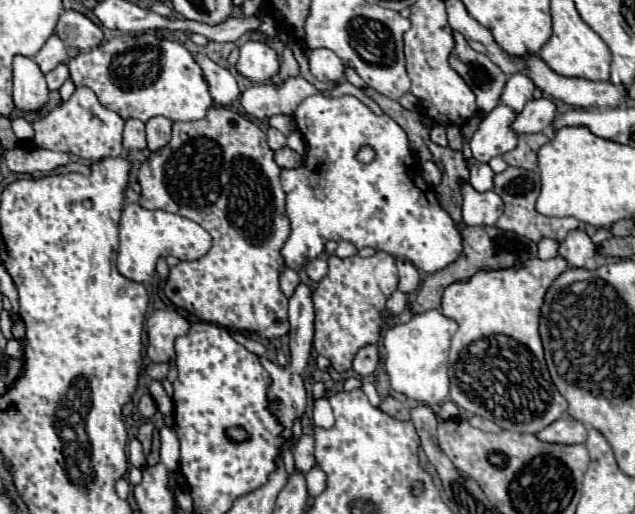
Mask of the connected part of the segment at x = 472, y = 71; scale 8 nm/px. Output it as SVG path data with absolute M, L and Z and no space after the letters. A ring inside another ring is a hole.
M454 33L454 39L456 47L450 55L450 65L472 87L476 105L486 115L498 105L508 77L486 55L474 51L466 39L462 39L462 35Z

